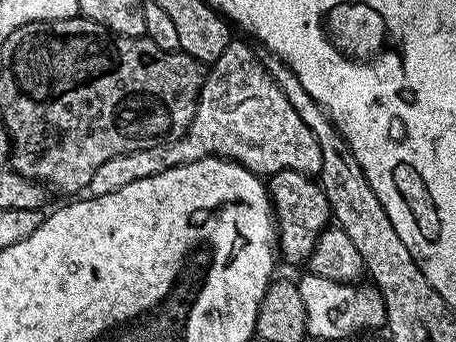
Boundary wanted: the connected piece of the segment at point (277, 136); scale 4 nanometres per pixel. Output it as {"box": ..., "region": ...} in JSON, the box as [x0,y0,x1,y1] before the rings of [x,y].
{"box":[87,41,321,196],"region":[[[231,41],[208,68],[195,117],[185,135],[172,143],[158,143],[156,147],[103,161],[103,165],[95,169],[87,191],[90,196],[115,193],[115,189],[123,189],[123,185],[131,185],[131,181],[143,181],[143,177],[213,156],[242,163],[248,171],[262,177],[280,171],[294,171],[310,177],[321,173],[321,154],[315,133],[311,133],[311,129],[303,125],[303,117],[291,109],[291,101],[283,97],[279,85],[275,85],[262,65],[258,52],[237,41]]]}

